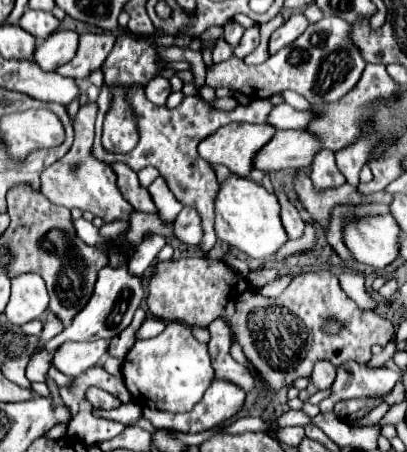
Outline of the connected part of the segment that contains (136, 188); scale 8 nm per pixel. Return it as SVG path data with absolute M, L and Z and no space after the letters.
M113 163L111 165L113 171L117 173L117 185L119 191L123 193L123 197L137 209L143 213L157 213L157 207L149 195L149 191L145 187L141 187L137 173L133 169L129 169L123 163Z

